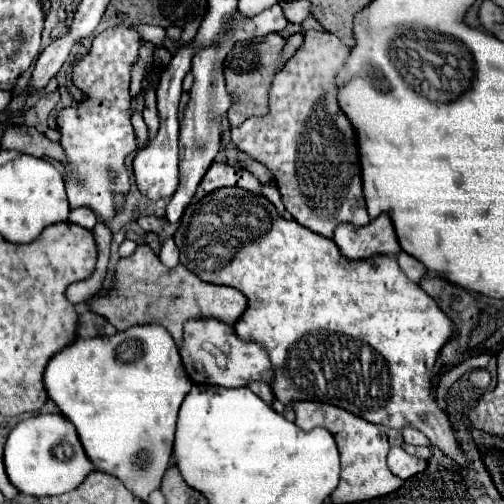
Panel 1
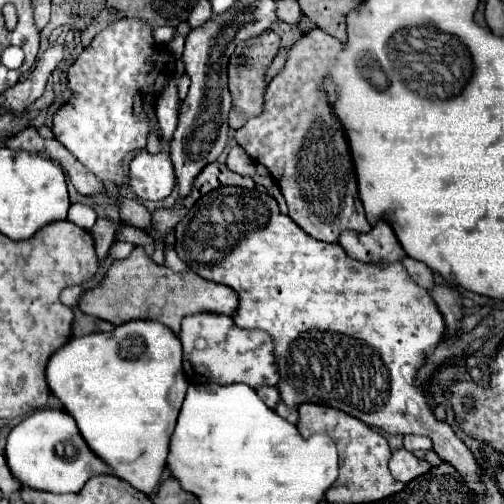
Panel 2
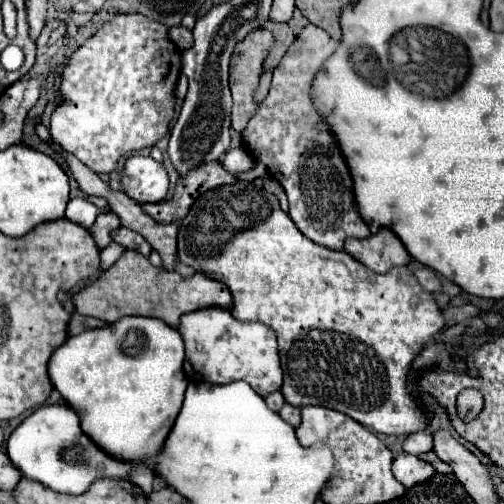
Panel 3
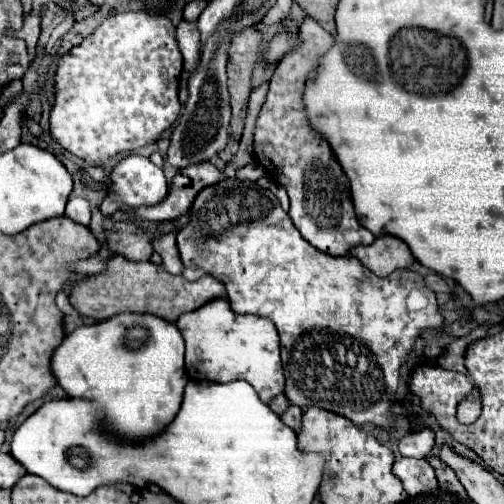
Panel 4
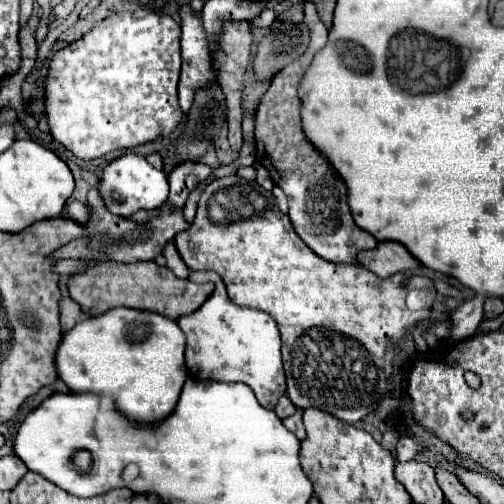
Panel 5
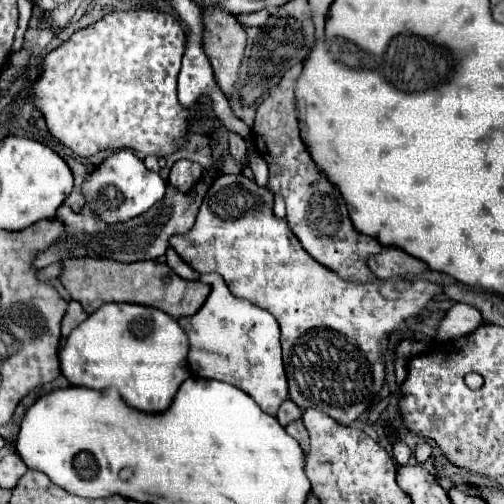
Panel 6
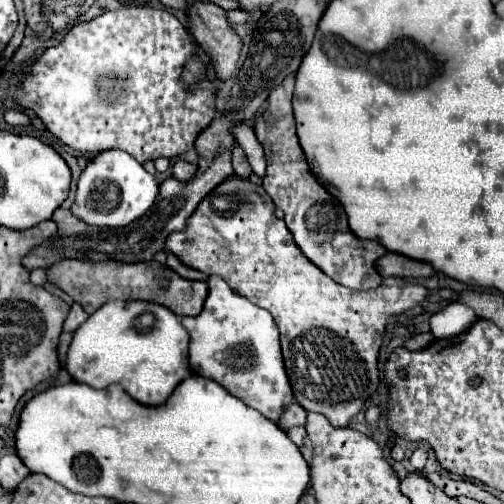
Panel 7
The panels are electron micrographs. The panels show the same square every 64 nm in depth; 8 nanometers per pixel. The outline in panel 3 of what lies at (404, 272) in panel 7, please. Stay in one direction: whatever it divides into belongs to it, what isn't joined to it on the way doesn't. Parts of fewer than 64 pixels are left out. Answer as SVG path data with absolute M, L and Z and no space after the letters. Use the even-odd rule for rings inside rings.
M382 228L368 240L346 240L344 250L378 274L386 274L394 266L406 266L412 262L402 240L388 228Z

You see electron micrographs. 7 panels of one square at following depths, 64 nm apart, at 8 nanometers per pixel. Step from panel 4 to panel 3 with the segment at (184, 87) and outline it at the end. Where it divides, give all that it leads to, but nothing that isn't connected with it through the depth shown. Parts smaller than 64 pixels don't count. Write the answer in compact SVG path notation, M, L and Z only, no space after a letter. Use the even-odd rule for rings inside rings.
M184 26L170 28L170 38L180 46L182 52L192 46L192 30L188 30L188 28L184 28Z

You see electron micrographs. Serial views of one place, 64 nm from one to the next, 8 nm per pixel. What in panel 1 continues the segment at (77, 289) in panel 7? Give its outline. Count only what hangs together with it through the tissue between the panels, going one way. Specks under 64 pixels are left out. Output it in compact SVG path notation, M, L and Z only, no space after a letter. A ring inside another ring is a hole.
M140 244L132 256L120 258L114 268L114 280L116 288L108 290L106 296L92 296L90 310L104 316L112 326L116 326L116 330L126 330L134 324L162 324L174 336L178 346L182 344L182 324L186 320L202 316L234 326L234 322L246 310L246 298L240 290L208 284L196 274L188 272L184 266L170 270L146 244Z

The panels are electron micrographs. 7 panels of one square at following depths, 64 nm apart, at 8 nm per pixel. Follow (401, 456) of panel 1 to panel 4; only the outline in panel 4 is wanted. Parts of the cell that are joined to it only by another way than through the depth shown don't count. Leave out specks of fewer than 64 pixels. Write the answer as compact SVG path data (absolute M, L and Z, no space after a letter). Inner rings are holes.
M398 458L394 462L394 474L400 478L400 482L404 484L404 490L410 496L434 494L436 488L438 488L436 474L426 460Z

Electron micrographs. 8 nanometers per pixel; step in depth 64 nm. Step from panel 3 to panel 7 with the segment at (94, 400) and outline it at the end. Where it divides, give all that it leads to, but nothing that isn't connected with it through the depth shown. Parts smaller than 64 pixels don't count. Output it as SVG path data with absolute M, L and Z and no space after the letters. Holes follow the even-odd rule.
M106 302L74 332L66 368L74 380L92 388L122 384L140 404L158 406L192 374L188 364L188 332L176 318L174 312L156 302Z

